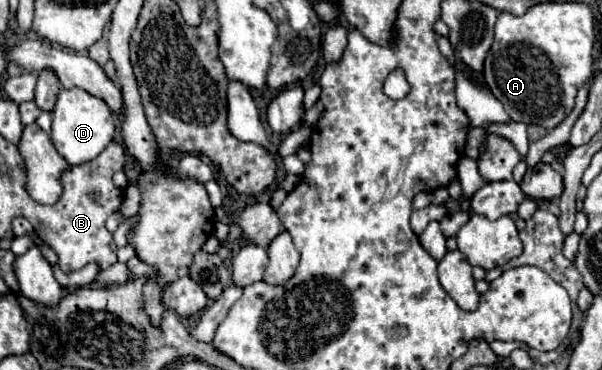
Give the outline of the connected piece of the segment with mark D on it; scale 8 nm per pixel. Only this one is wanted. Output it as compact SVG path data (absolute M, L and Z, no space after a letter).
M62 89L52 111L52 141L68 165L84 165L98 157L114 139L114 119L108 105L84 89Z

